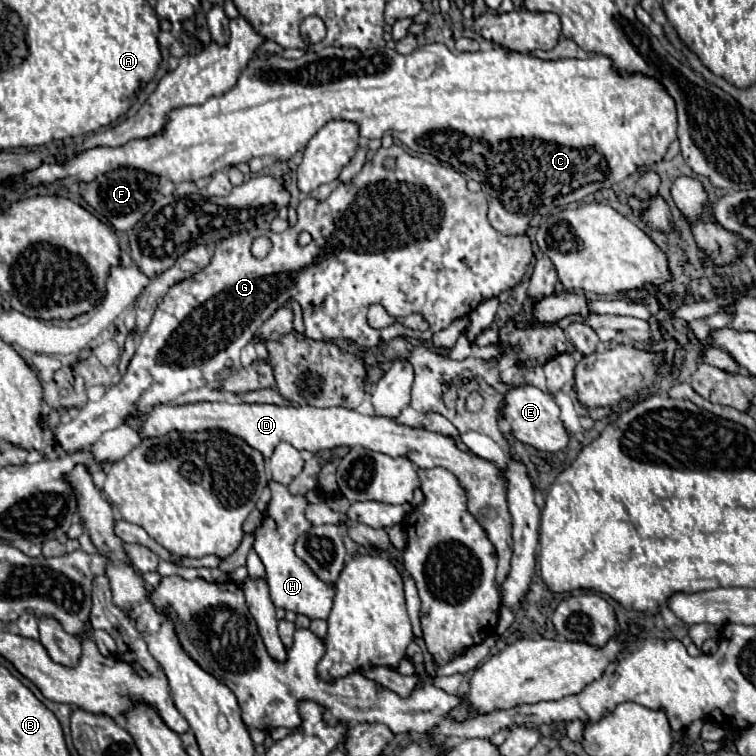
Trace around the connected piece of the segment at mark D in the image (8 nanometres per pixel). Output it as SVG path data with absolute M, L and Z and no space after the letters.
M189 403L189 405L155 405L149 413L143 415L129 415L125 419L125 425L137 425L139 435L143 439L147 437L159 437L171 431L181 433L197 433L197 431L209 431L219 429L227 431L239 439L243 439L249 447L257 449L265 461L269 461L273 449L285 441L293 445L299 451L319 451L319 449L335 449L335 447L365 447L369 451L379 451L389 457L407 457L417 467L445 467L447 471L455 473L455 477L461 481L461 485L467 489L467 505L473 513L473 517L487 529L487 535L491 543L497 549L499 565L497 565L497 589L499 595L503 593L501 585L507 579L507 573L511 569L511 515L505 501L505 479L499 469L495 469L493 463L475 457L471 453L459 451L453 443L453 439L443 437L433 431L421 431L411 429L393 423L387 417L369 417L361 415L357 411L345 409L345 407L293 407L293 405L229 405L229 403Z

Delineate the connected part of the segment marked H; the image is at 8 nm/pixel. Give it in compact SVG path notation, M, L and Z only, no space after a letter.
M269 483L271 487L271 501L265 511L265 519L261 527L255 529L255 545L253 549L261 557L265 571L267 571L267 583L271 589L271 601L275 607L283 607L287 611L295 611L301 615L307 615L309 619L327 619L333 605L333 585L325 585L319 581L303 561L293 551L293 545L299 537L299 531L311 529L311 521L305 517L307 499L303 495L293 495L287 485Z

